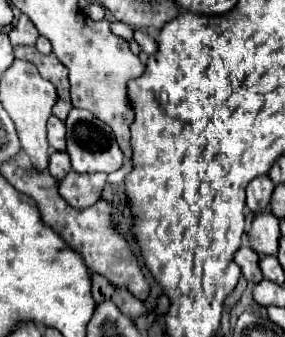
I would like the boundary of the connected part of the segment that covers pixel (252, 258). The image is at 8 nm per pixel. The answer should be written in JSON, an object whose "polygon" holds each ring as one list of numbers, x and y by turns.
{"polygon":[[240,248,240,250,236,252,236,262,238,262,238,266,242,268,242,274,244,274,244,278,248,280,250,286,258,284,258,282,264,278,264,276,262,276,262,270,260,270,260,266,258,266,260,256,258,256,252,248]]}

